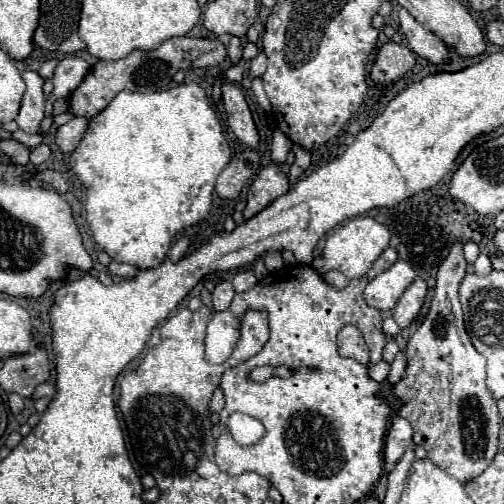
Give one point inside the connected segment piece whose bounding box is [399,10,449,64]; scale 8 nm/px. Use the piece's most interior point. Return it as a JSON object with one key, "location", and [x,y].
{"location":[422,41]}

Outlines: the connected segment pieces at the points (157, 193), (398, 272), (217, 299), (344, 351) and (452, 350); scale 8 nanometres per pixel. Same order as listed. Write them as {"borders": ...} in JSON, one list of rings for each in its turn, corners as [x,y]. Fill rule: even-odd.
{"borders":[[[[189,82],[189,84],[181,84],[181,86],[173,86],[169,90],[161,90],[161,92],[153,92],[153,94],[137,94],[137,92],[119,92],[109,104],[107,108],[103,108],[103,112],[99,112],[91,122],[89,122],[89,128],[81,140],[81,144],[73,150],[71,154],[71,170],[77,174],[77,178],[85,184],[85,210],[87,210],[87,222],[89,222],[89,228],[93,232],[93,240],[117,262],[125,262],[125,264],[131,264],[131,266],[137,266],[137,268],[153,268],[153,266],[159,266],[169,248],[171,248],[171,242],[173,238],[197,224],[209,210],[211,210],[213,190],[215,190],[215,180],[217,176],[223,172],[223,168],[229,164],[231,160],[231,146],[229,142],[225,140],[223,136],[223,128],[221,128],[221,122],[205,94],[205,90],[195,84],[195,82]]],[[[397,260],[389,270],[375,276],[367,284],[363,292],[365,302],[381,312],[389,312],[395,308],[399,296],[413,282],[413,278],[415,278],[415,270],[405,260]]],[[[227,280],[219,282],[219,284],[215,286],[215,290],[213,290],[213,308],[215,308],[217,312],[227,310],[229,304],[231,304],[231,300],[233,300],[233,296],[235,296],[235,290],[233,290],[231,282],[227,282]]],[[[343,326],[339,336],[337,336],[337,346],[339,354],[345,358],[353,358],[361,364],[369,362],[369,348],[363,340],[363,334],[355,326]]],[[[453,244],[447,260],[439,266],[429,314],[405,348],[407,368],[393,392],[399,400],[397,414],[413,426],[413,442],[425,448],[429,460],[463,484],[491,464],[499,440],[497,402],[485,386],[487,362],[467,336],[459,304],[459,284],[465,268],[463,244]]]]}

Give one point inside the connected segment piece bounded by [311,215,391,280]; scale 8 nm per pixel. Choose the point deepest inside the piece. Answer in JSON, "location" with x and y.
{"location":[352,250]}

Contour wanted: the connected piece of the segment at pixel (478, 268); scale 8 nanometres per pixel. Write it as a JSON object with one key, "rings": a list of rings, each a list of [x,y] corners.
{"rings":[[[479,254],[479,258],[477,258],[475,264],[473,264],[473,272],[475,272],[477,276],[487,276],[491,270],[493,270],[491,258],[485,256],[485,254]]]}

